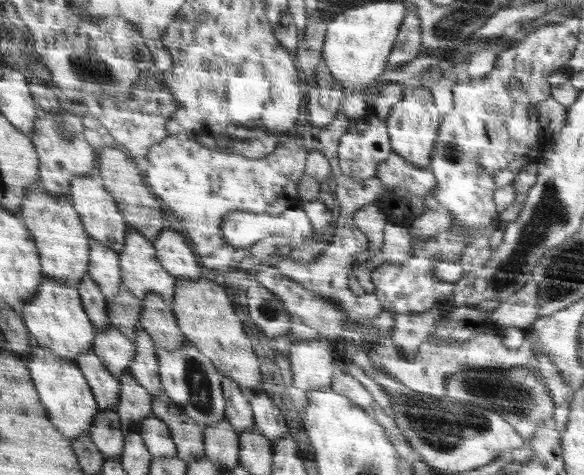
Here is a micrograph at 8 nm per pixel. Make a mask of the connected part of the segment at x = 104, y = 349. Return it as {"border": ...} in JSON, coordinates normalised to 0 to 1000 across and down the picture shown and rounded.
{"border":[[[192,684],[182,695],[168,691],[163,707],[161,737],[183,766],[183,773],[190,779],[192,792],[204,798],[211,787],[226,789],[221,773],[224,758],[229,754],[233,735],[229,722],[223,714],[217,714],[200,691],[195,691]]]}

